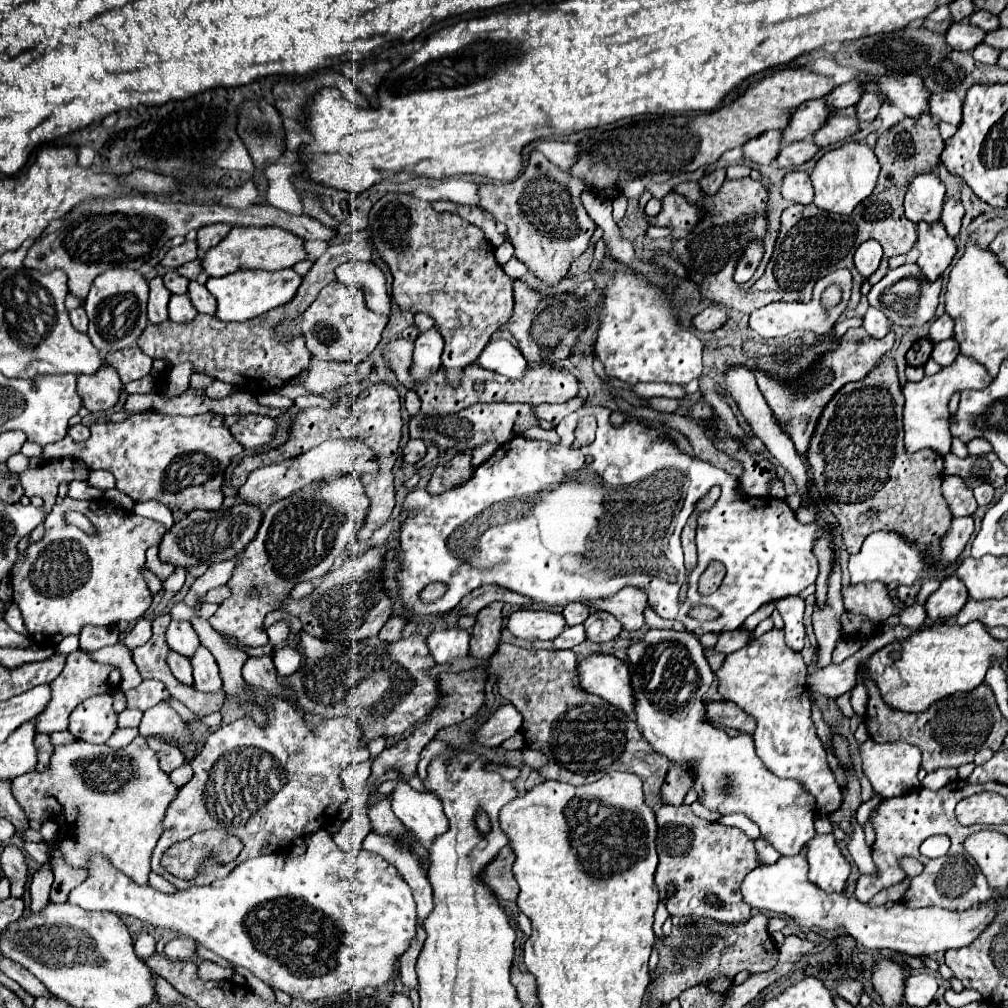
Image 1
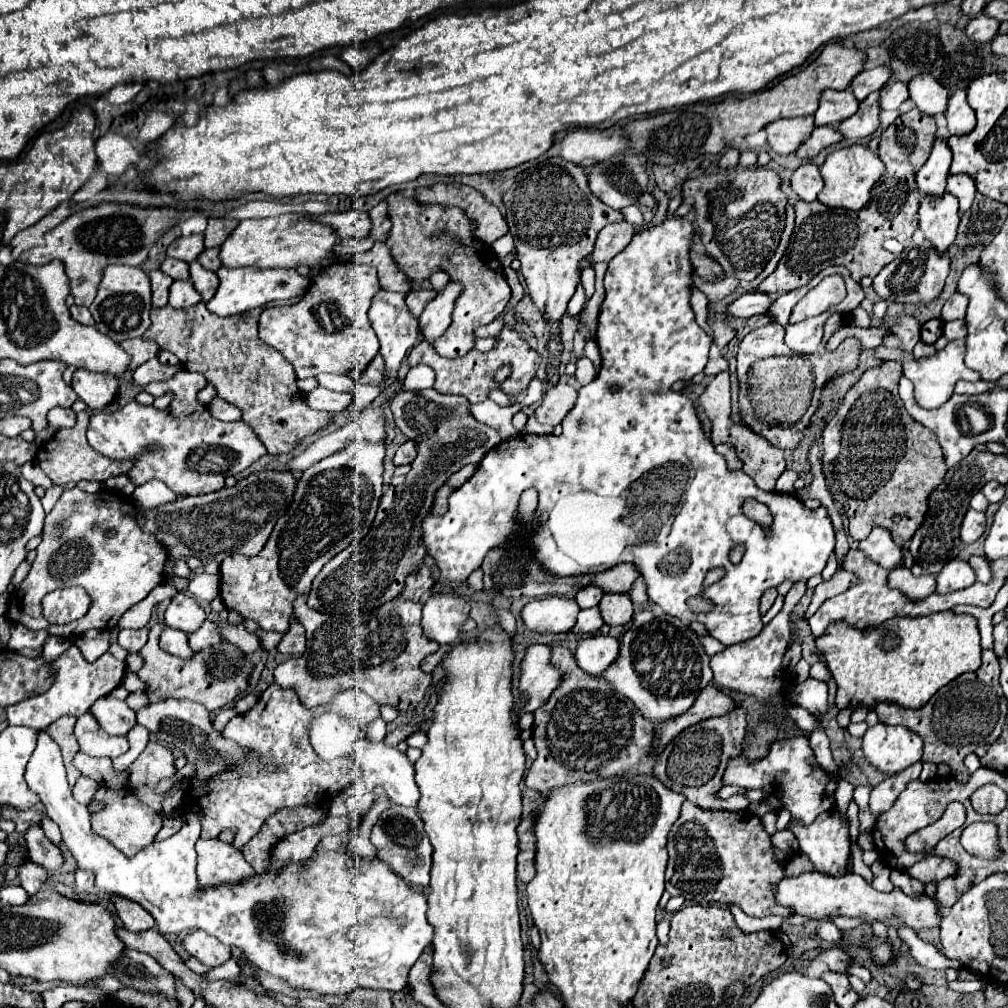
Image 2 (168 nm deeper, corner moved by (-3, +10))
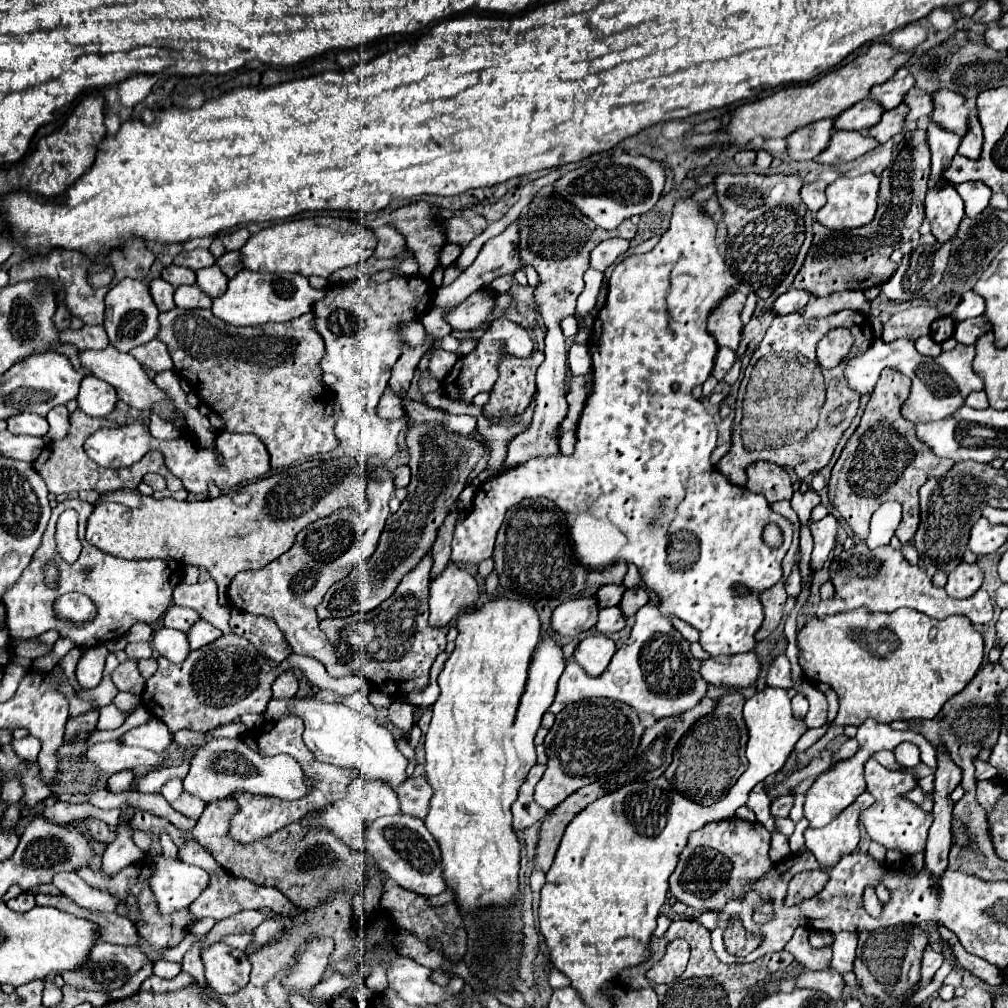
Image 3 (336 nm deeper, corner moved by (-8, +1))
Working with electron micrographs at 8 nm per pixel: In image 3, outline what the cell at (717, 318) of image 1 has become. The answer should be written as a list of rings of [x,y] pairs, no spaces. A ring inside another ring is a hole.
[[[789,290],[785,294],[781,294],[775,302],[773,302],[773,308],[771,312],[775,316],[785,316],[785,314],[791,314],[791,312],[799,312],[805,308],[805,304],[809,302],[809,294],[803,292],[803,290]]]

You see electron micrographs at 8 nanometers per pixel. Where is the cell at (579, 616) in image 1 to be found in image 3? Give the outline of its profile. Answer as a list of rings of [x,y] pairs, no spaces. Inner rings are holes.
[[[607,584],[603,588],[597,590],[595,598],[597,598],[597,604],[599,608],[609,608],[609,606],[617,606],[621,596],[625,592],[625,586],[615,586],[615,584]]]

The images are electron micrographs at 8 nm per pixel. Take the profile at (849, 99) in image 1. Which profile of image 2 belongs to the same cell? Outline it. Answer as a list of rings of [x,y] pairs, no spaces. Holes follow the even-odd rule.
[[[890,67],[866,69],[852,81],[850,89],[856,95],[856,99],[860,101],[860,99],[866,99],[866,95],[870,91],[880,91],[880,87],[884,87],[890,77],[892,77],[892,69]]]

